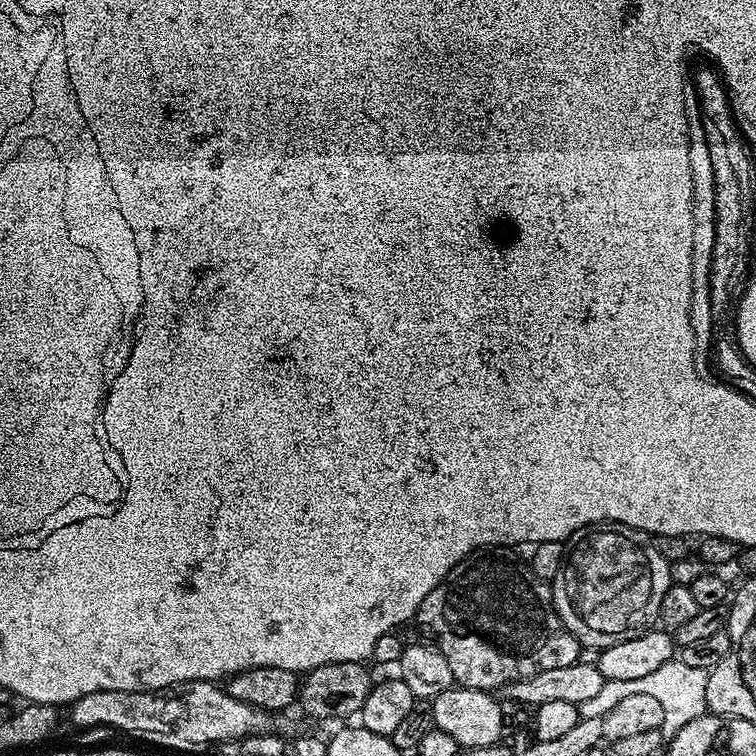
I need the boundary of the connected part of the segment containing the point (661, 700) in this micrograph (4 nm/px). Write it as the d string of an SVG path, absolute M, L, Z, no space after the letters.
M679 658L667 660L658 670L646 674L646 678L634 678L630 682L618 682L617 680L605 680L602 690L598 690L595 698L590 702L582 702L578 705L580 718L602 718L610 709L616 705L616 701L626 698L626 694L650 694L662 706L663 722L660 724L660 731L665 737L672 737L686 726L686 722L694 722L694 718L705 715L708 703L706 702L706 682L708 681L709 669L699 669L693 666L686 666Z

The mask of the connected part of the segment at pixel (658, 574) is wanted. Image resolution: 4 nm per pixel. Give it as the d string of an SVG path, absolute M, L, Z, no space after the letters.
M605 522L592 525L576 542L565 554L556 577L550 580L552 605L556 607L558 618L566 630L570 630L570 634L574 634L574 638L585 649L595 650L609 648L630 636L639 636L641 632L649 631L657 623L662 596L673 584L669 557L664 557L652 545L655 544L653 537L625 524Z

